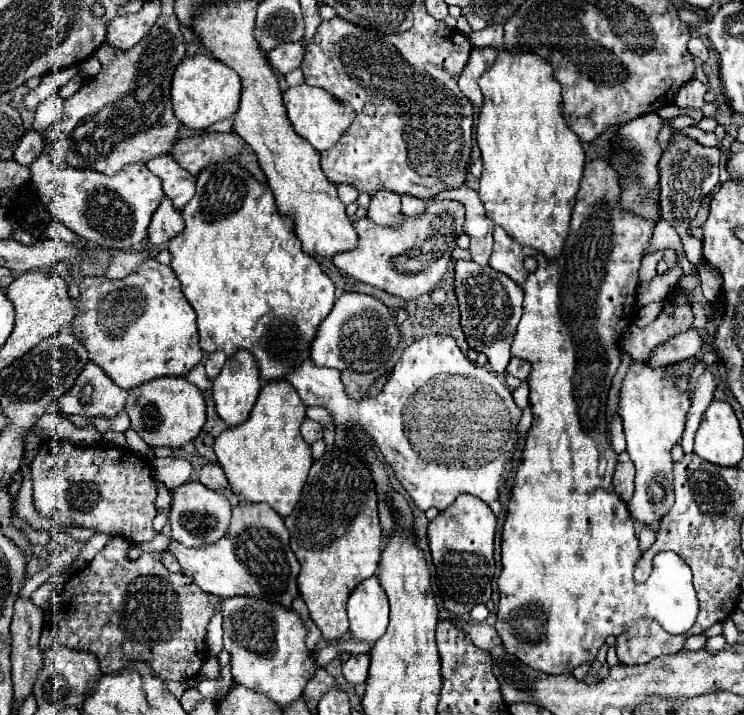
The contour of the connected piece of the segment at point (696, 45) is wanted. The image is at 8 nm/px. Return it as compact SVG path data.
M691 38L689 40L689 52L699 58L699 60L707 60L707 46L701 42L701 38Z

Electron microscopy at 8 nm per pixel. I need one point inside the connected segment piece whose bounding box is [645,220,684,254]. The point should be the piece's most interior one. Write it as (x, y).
(664, 236)

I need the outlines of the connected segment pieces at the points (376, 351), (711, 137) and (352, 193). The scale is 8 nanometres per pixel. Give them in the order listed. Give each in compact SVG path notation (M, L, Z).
M343 292L331 310L331 314L319 326L319 334L311 344L311 360L317 366L337 368L337 370L377 370L399 344L399 330L393 312L373 296L359 292Z
M695 126L685 128L685 132L687 132L691 138L695 138L699 144L703 144L703 146L717 146L717 142L719 142L715 132L703 132L703 130L695 128Z
M339 184L337 190L339 190L339 198L341 198L341 202L345 202L345 204L355 202L357 196L359 196L359 192L357 192L351 184Z

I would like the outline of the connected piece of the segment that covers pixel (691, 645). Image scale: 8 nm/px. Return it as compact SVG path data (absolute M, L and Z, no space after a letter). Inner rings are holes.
M699 634L699 636L691 636L691 638L687 638L687 640L685 640L685 644L683 644L683 650L689 650L689 652L697 652L697 650L701 650L701 648L705 646L705 640L707 640L707 636L705 636L705 634Z

